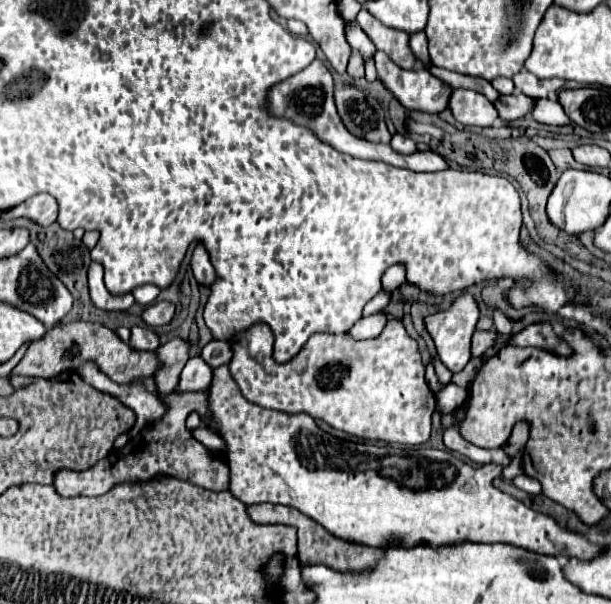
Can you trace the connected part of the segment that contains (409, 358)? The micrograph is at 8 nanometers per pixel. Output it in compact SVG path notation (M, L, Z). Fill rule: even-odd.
M392 318L386 322L382 334L370 340L354 340L350 332L344 334L312 334L308 338L304 350L292 358L292 362L278 364L272 358L272 332L268 326L258 322L248 330L234 334L230 338L232 346L232 362L230 372L236 380L242 396L258 404L262 408L274 408L288 414L306 412L312 418L322 418L336 430L344 430L354 436L384 440L390 444L406 444L416 446L424 444L430 438L430 418L436 408L436 394L424 380L424 364L418 352L416 340L406 332L400 318Z

